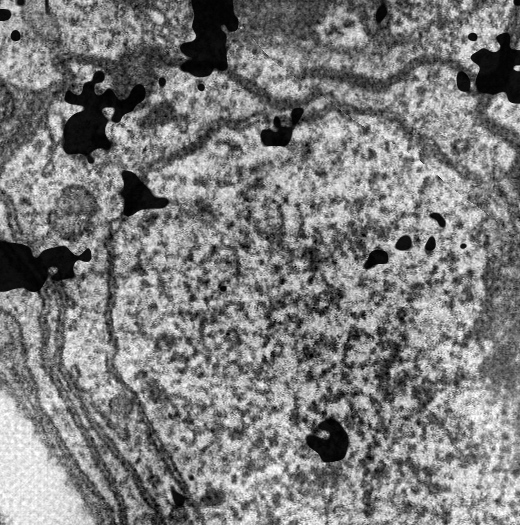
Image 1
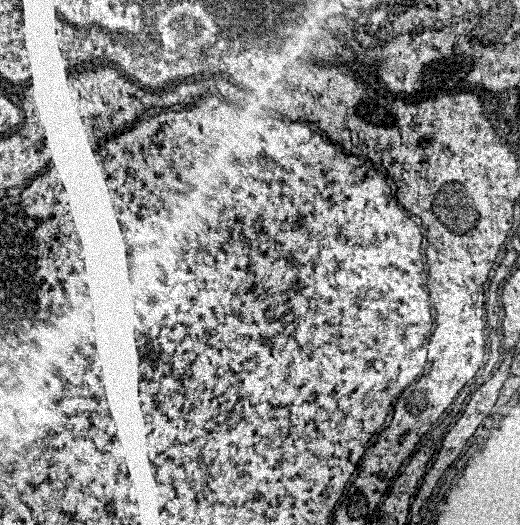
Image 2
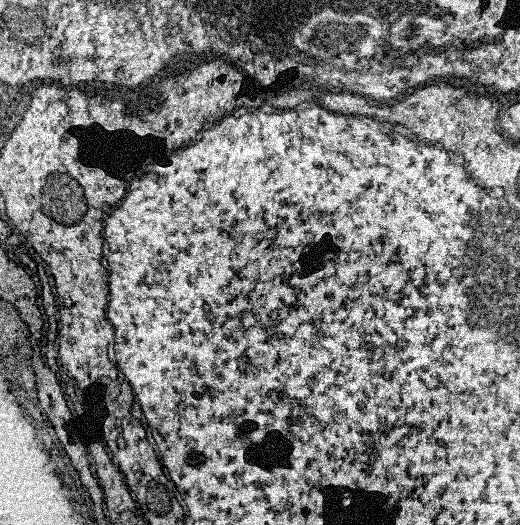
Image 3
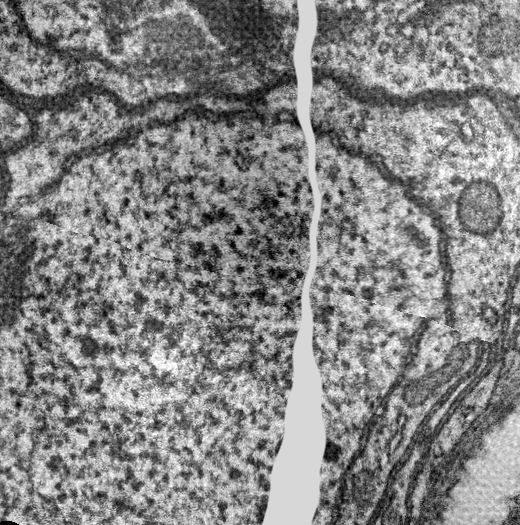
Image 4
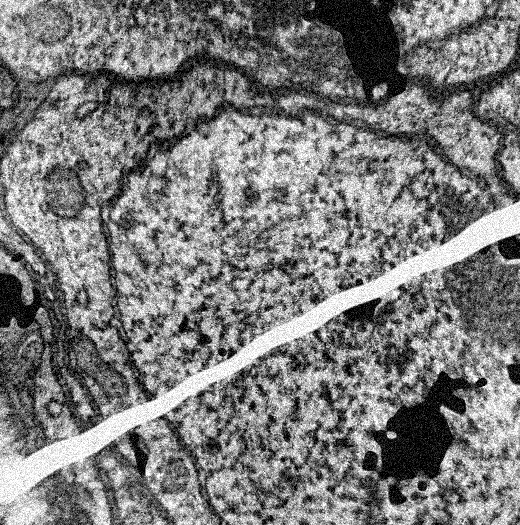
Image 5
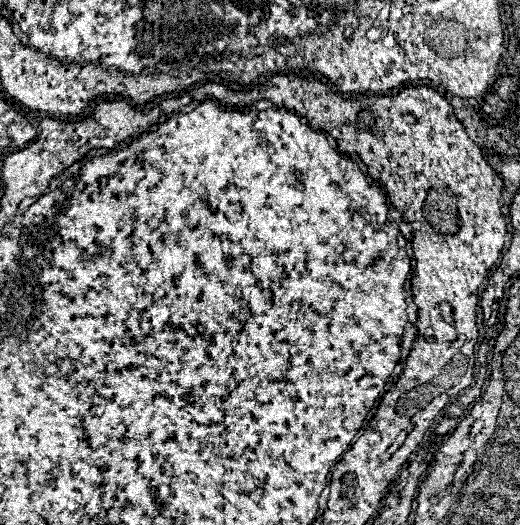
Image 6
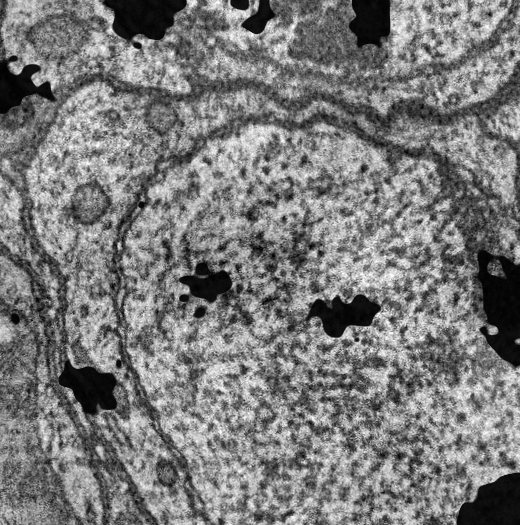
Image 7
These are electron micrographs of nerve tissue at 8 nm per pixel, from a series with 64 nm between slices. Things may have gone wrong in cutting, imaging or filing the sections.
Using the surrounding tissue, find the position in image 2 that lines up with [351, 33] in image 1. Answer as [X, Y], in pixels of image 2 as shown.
[175, 32]

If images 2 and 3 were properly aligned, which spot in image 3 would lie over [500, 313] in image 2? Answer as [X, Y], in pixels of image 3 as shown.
[42, 303]

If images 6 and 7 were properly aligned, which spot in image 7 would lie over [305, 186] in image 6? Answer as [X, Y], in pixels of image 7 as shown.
[224, 188]

